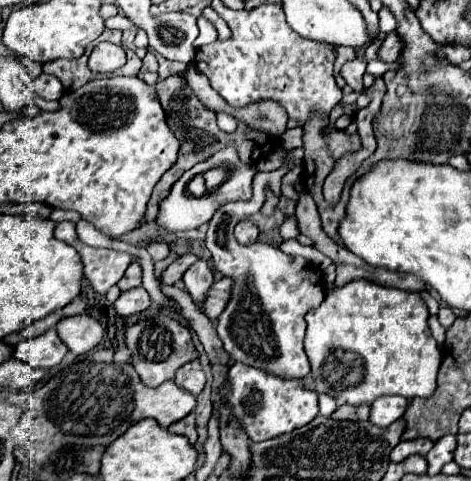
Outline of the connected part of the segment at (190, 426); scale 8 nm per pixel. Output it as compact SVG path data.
M192 411L188 417L184 417L182 421L176 421L168 427L170 433L178 433L178 435L184 435L192 445L196 443L196 413Z

